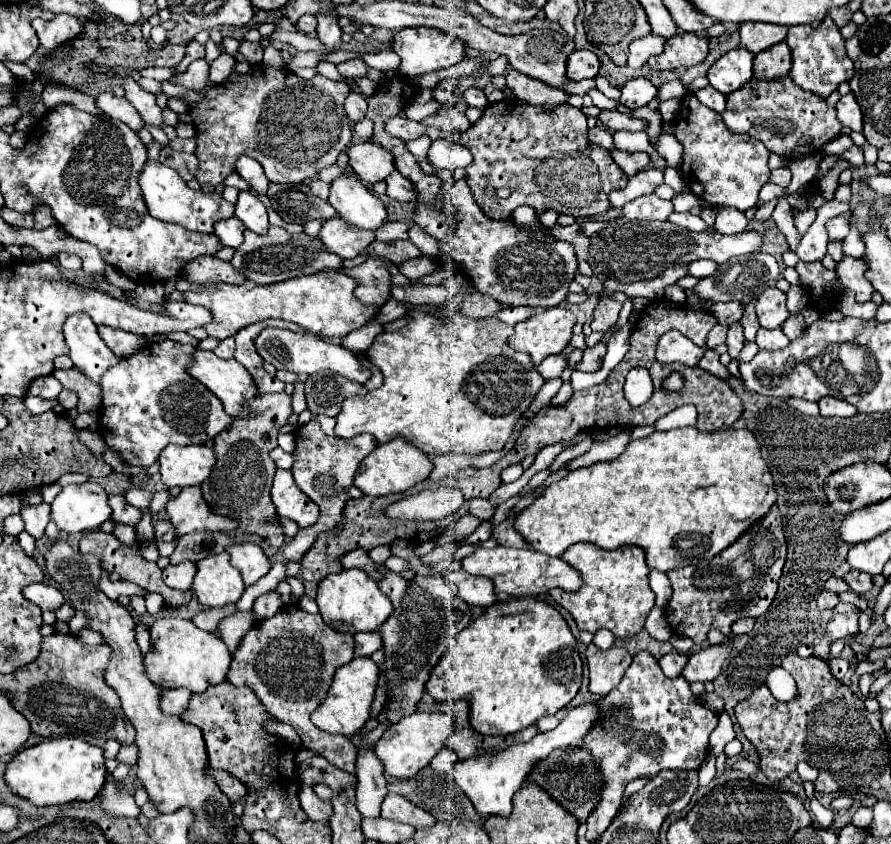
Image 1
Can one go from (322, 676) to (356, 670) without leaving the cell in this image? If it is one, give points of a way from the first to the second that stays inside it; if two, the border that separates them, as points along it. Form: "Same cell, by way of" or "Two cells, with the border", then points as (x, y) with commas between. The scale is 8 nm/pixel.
Two cells, with the border (326, 731), (319, 729), (311, 721), (310, 716), (327, 696), (327, 691), (333, 682), (335, 671), (339, 667), (350, 663), (354, 656)

